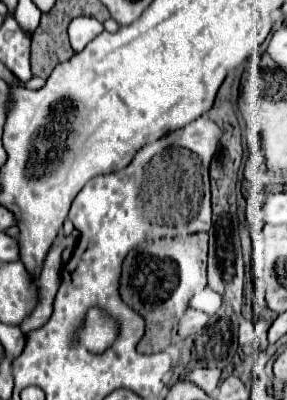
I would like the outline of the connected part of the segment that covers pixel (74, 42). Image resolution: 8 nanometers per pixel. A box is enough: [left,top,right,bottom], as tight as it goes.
[68,16,103,52]

